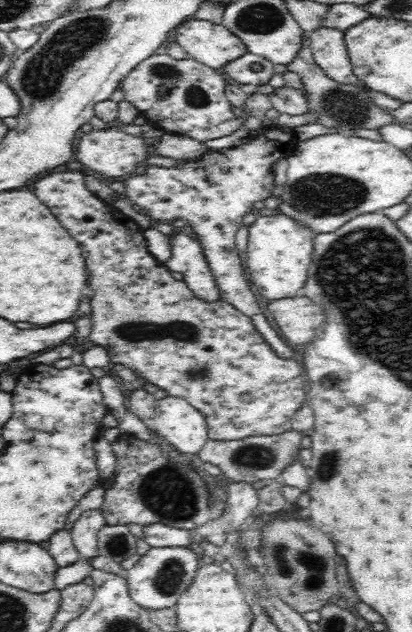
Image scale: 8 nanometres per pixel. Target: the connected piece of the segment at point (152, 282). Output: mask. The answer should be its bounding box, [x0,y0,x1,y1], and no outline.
[33,171,307,440]

